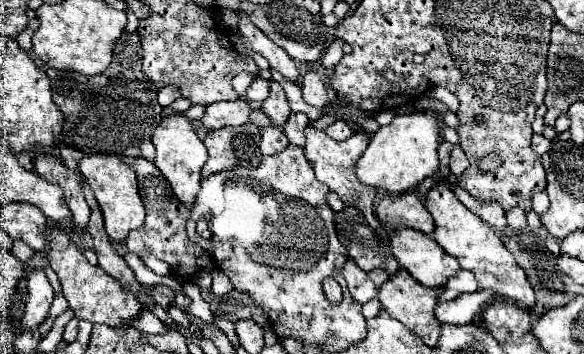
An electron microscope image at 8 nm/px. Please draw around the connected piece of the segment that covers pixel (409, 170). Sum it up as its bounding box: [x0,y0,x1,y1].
[357,112,441,194]

